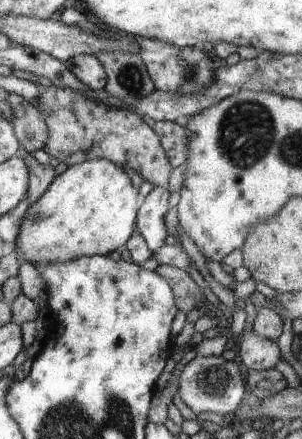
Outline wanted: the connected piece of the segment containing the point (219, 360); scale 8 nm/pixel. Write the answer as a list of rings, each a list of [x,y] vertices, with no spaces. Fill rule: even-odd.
[[[221,355],[196,356],[181,371],[177,384],[180,399],[200,417],[211,414],[234,415],[246,395],[240,367],[234,360],[225,360]]]

